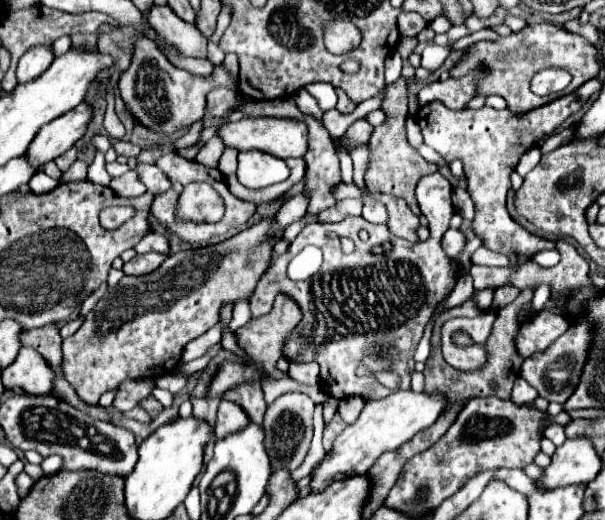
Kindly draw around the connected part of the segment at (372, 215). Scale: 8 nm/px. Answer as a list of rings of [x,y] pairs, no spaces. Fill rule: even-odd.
[[[365,199],[363,219],[367,219],[369,223],[385,223],[387,221],[387,209],[383,209],[383,203],[375,203],[373,199]]]

